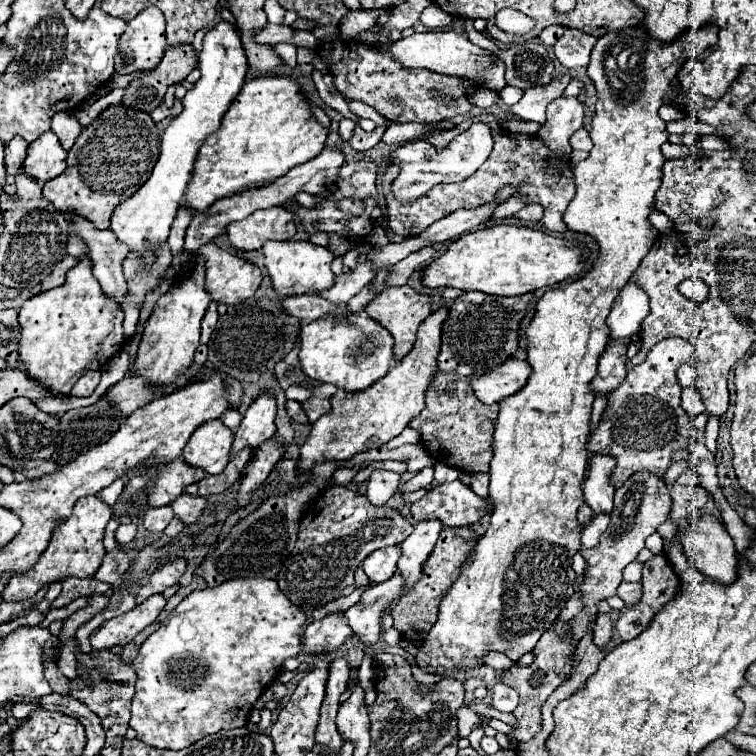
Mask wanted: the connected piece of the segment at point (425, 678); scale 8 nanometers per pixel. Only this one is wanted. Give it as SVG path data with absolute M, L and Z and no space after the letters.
M413 661L410 664L412 666L412 672L415 679L423 685L435 684L442 679L442 676L440 675L430 674L422 670L420 667L418 667L416 661Z

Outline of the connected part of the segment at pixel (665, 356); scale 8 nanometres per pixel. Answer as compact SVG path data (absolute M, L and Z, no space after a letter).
M666 338L658 342L648 358L640 366L632 366L622 384L606 394L608 404L600 416L598 428L590 436L588 452L592 456L606 454L616 458L616 468L612 470L614 488L642 470L664 476L672 464L672 454L694 436L694 426L680 402L682 386L676 378L678 366L688 362L692 350L692 344L684 338Z

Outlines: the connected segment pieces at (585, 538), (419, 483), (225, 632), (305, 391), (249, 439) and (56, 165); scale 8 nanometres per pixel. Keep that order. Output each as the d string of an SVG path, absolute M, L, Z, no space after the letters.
M598 516L592 524L588 524L581 534L581 547L582 549L592 548L598 544L598 538L602 534L602 530L608 528L610 516Z
M422 468L412 480L408 480L404 484L404 492L412 492L412 490L420 490L420 488L426 488L430 482L434 480L434 468Z
M236 578L236 580L226 580L220 586L214 588L204 588L204 590L194 590L188 598L184 598L172 614L166 616L164 624L146 638L146 642L140 646L138 656L134 660L134 672L136 672L136 694L132 698L132 718L130 718L130 728L136 730L138 740L146 742L152 748L170 748L170 750L182 750L210 734L216 734L220 730L230 730L230 728L242 728L248 722L248 716L260 698L260 694L276 680L276 676L282 672L282 664L286 658L294 658L300 654L300 644L302 644L302 630L306 626L306 614L292 604L286 594L278 588L276 580L270 578Z
M294 384L286 390L285 394L287 400L296 400L302 403L312 396L313 390L300 386L299 384Z
M270 394L260 396L242 418L242 424L236 430L236 440L232 446L232 454L238 454L242 448L258 448L262 442L270 440L276 432L274 424L276 402Z
M44 132L28 146L24 172L40 184L56 178L66 170L66 150L60 146L54 132Z

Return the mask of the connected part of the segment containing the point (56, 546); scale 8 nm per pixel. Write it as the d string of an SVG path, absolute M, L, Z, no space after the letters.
M98 496L80 498L74 506L72 516L56 526L46 552L40 556L40 560L34 564L34 568L28 570L26 574L16 574L16 578L10 578L10 582L2 590L2 600L20 602L20 600L32 598L46 584L62 582L64 578L70 578L70 576L74 576L74 578L94 576L106 554L102 540L104 540L104 528L110 518L112 518L110 506L106 502L102 502Z

